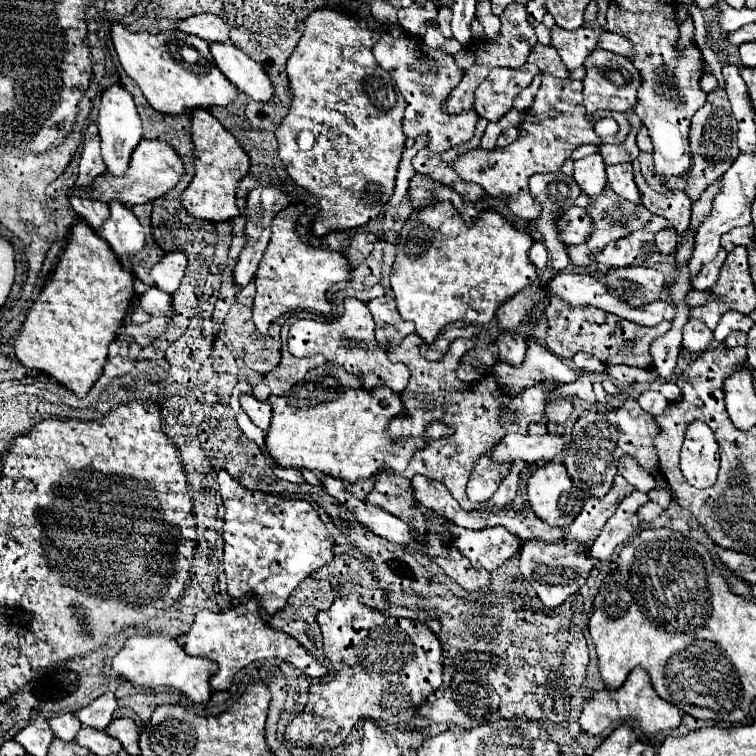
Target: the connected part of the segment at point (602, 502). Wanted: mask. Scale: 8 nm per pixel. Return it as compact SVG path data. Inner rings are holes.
M616 474L616 480L612 484L610 492L602 498L590 496L582 508L582 512L576 516L576 520L566 528L566 534L574 542L588 542L588 548L594 544L594 538L600 534L600 528L606 524L606 520L616 512L618 502L626 498L630 492L634 492L632 484L628 484L620 474Z

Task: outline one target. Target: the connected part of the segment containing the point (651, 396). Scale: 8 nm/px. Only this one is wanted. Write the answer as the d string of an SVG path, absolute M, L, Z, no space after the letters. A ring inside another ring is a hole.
M642 392L638 398L638 404L642 406L642 410L646 410L652 416L660 416L660 412L664 412L664 408L668 406L668 400L660 394L660 392Z

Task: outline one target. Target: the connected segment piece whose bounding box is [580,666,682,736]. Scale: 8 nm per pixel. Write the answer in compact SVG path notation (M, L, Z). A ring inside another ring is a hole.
M636 666L628 674L622 688L618 688L618 690L604 688L600 692L594 692L592 698L586 700L586 704L584 704L584 710L582 710L582 716L580 716L580 726L588 734L596 736L596 734L602 734L606 728L610 728L614 722L624 722L624 720L630 720L630 718L636 718L636 722L640 724L640 728L646 734L656 734L660 730L678 728L680 720L682 720L680 710L674 704L668 704L666 700L662 700L656 694L648 672L644 668L640 668L640 666Z

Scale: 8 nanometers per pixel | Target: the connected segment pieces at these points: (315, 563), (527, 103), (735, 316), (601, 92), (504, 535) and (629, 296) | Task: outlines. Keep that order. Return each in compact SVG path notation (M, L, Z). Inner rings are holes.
M226 470L218 472L218 484L226 508L222 536L224 536L224 570L228 578L228 594L232 598L242 598L242 594L252 590L262 598L260 604L264 606L264 610L268 614L274 614L286 606L288 596L304 578L308 578L314 570L318 570L320 566L328 564L334 558L334 544L336 544L334 536L328 534L318 512L304 500L288 500L282 496L248 490L240 486Z
M540 74L536 76L536 80L528 86L528 88L524 88L518 96L516 96L516 100L514 100L514 108L518 108L518 110L528 110L530 106L532 106L532 100L534 100L534 96L536 96L536 92L538 92L538 88L540 88Z
M726 312L726 314L722 316L722 320L720 320L720 326L716 326L716 330L714 330L714 338L716 338L718 342L724 342L730 332L734 332L734 330L748 332L748 330L752 328L752 324L754 324L754 322L752 322L748 316L740 314L740 312Z
M592 50L588 56L588 70L582 80L582 94L584 94L584 106L586 112L592 114L596 110L616 110L616 112L628 112L636 104L636 90L640 88L640 74L632 66L632 62L620 54L606 52L606 50Z
M442 520L444 528L452 534L458 550L470 558L476 568L496 570L502 562L520 552L522 540L506 530L504 526L484 528L484 530L466 530Z
M644 266L614 268L606 276L606 286L620 300L632 306L642 306L660 298L664 288L664 274Z

